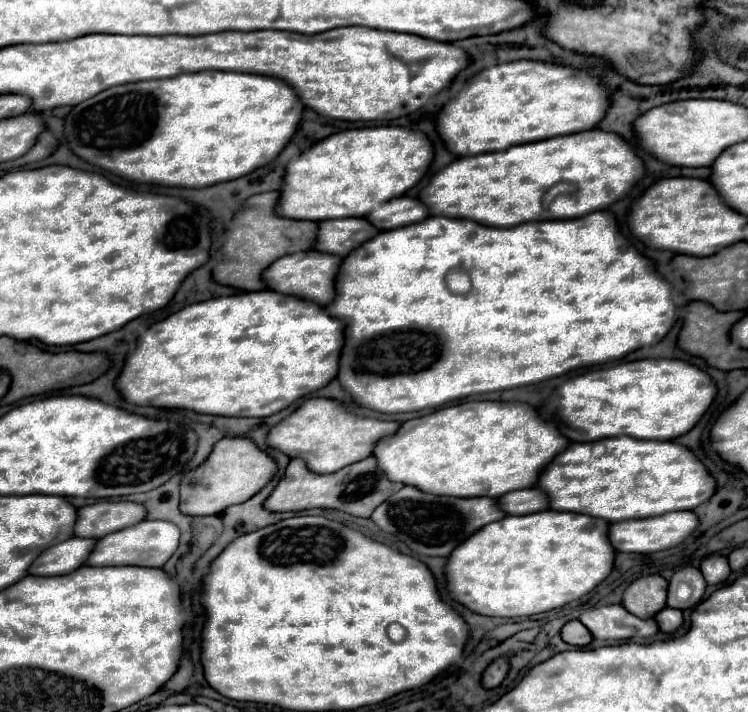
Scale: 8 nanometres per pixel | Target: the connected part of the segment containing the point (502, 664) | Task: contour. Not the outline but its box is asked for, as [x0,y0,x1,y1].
[480,658,508,688]

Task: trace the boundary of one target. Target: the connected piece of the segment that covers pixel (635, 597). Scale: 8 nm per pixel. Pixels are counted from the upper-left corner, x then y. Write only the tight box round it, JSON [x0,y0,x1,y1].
[622,576,668,618]

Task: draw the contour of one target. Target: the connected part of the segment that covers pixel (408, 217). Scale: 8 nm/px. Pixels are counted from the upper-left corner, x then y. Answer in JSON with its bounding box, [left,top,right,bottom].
[366,196,430,230]

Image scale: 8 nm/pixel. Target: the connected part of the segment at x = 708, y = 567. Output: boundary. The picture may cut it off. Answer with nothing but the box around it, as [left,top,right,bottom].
[700,554,730,584]

